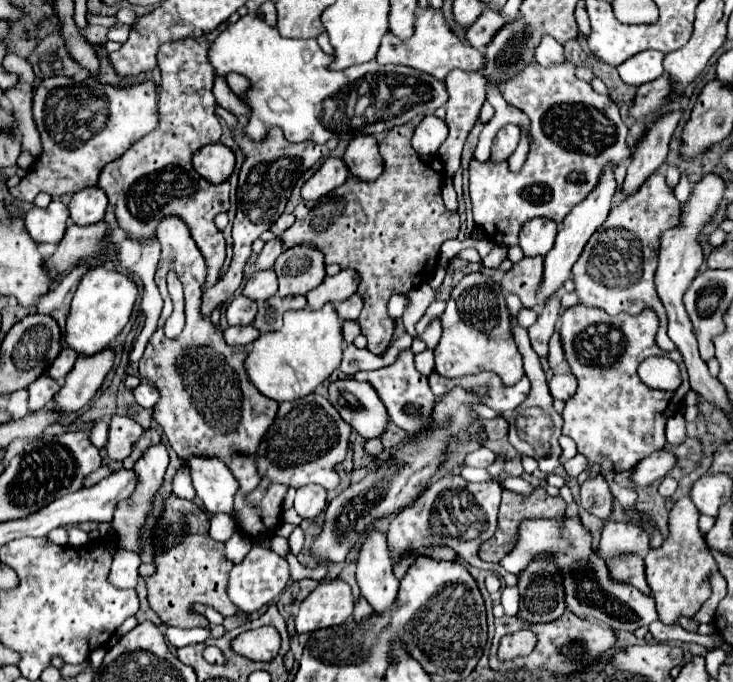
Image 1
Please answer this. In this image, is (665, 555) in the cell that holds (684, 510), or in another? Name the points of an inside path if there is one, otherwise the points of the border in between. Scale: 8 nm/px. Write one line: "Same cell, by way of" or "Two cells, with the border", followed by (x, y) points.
Same cell, by way of (679, 533)

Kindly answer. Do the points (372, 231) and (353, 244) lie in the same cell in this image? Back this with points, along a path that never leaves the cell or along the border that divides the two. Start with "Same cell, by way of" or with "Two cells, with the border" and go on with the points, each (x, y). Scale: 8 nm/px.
Same cell, by way of (359, 234)

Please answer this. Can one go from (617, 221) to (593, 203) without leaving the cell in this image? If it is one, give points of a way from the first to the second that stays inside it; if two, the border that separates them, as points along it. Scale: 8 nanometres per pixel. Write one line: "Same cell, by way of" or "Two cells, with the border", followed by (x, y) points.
Two cells, with the border (572, 278), (574, 264), (578, 261), (586, 244), (590, 241), (592, 234), (606, 221), (613, 206)

